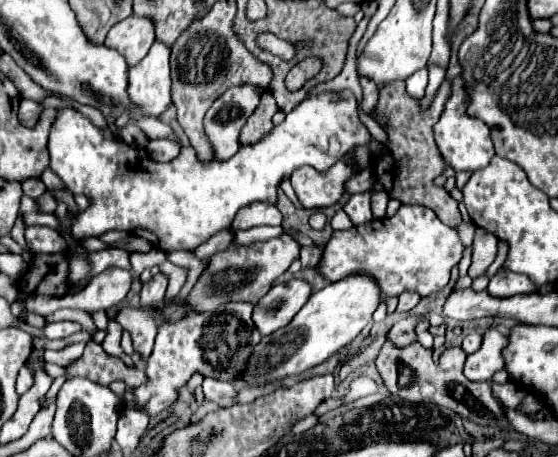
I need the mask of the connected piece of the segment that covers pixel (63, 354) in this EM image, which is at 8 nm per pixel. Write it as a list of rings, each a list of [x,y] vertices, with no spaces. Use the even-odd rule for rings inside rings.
[[[79,342],[79,344],[71,344],[71,346],[65,347],[59,351],[46,349],[45,362],[57,362],[57,364],[61,364],[61,366],[67,366],[69,362],[81,358],[83,348],[85,348],[85,344]]]

